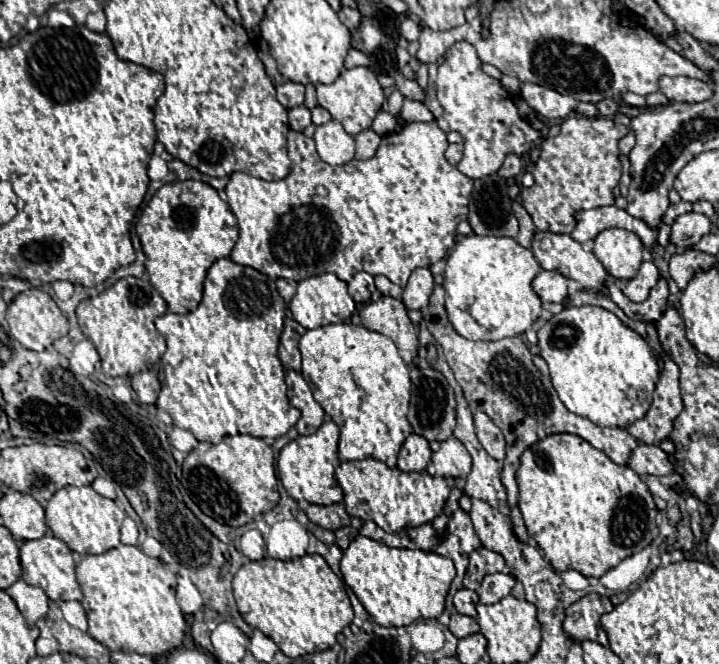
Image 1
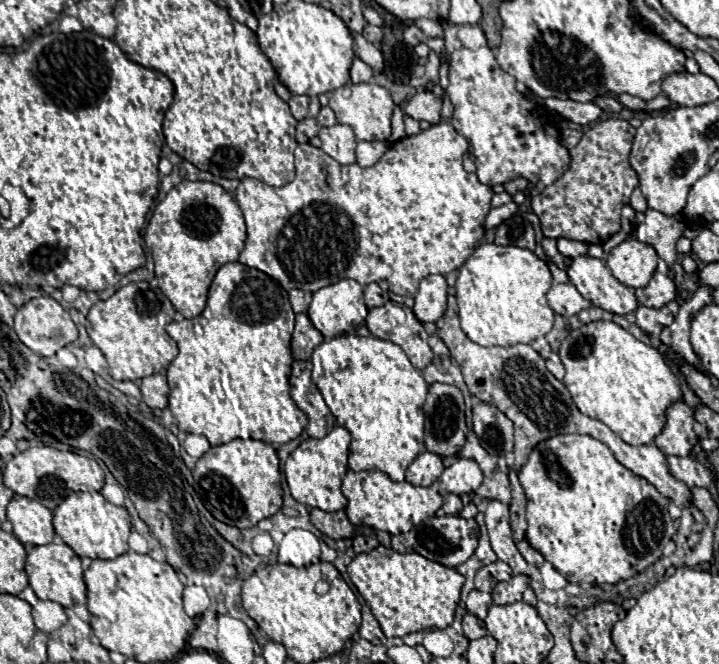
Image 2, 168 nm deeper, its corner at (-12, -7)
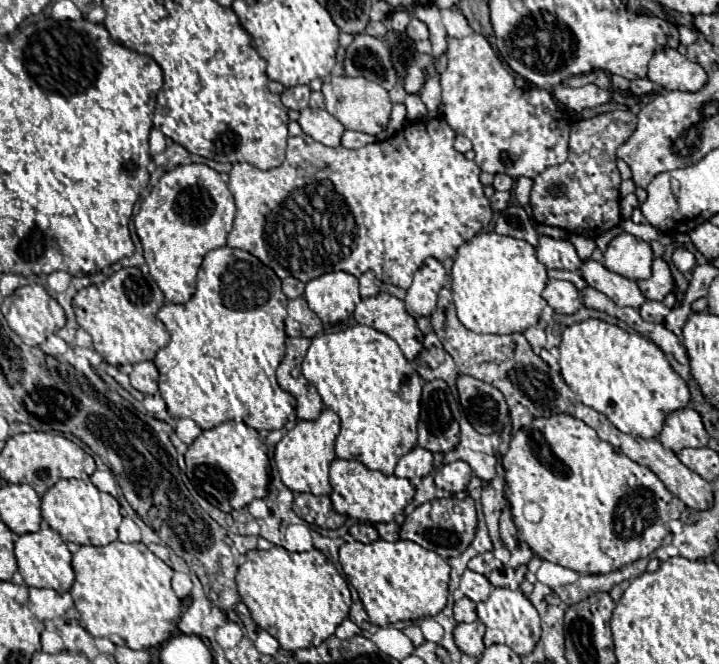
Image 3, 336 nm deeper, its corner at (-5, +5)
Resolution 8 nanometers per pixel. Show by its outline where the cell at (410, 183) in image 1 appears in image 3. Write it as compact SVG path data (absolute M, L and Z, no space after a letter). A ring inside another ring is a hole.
M435 116L413 122L407 130L399 130L391 138L359 150L327 148L301 134L287 140L287 158L279 168L261 172L247 162L233 164L227 186L235 196L237 212L227 246L251 252L279 278L293 276L309 282L335 270L353 276L373 270L381 282L407 290L425 258L433 256L439 262L453 258L459 246L485 230L493 218L479 180L481 170L453 148L455 138L457 132L441 116Z

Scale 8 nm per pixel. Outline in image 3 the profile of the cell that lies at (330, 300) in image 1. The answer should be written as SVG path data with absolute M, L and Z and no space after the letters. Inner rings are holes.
M329 272L307 282L305 300L323 324L345 322L359 302L359 282L353 274Z

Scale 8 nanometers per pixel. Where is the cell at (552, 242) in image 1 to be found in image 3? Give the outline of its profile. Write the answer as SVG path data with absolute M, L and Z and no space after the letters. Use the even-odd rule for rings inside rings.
M587 258L581 262L581 276L587 282L587 286L603 292L617 306L639 308L645 302L645 296L639 292L637 282L627 280L627 278L607 270L601 262L595 262L593 258Z

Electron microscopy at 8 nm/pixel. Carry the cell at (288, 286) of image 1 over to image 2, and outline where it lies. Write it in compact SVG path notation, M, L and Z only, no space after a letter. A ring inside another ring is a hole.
M290 290L290 304L294 308L294 312L306 312L308 306L312 302L312 294L304 292L304 290Z

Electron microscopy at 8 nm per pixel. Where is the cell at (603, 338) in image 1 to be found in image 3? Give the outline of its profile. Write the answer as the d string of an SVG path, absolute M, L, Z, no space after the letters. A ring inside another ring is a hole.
M589 318L565 328L559 352L561 376L567 386L585 406L605 414L625 434L655 438L661 432L665 416L689 404L687 382L677 376L661 348L641 334L631 334L615 324Z

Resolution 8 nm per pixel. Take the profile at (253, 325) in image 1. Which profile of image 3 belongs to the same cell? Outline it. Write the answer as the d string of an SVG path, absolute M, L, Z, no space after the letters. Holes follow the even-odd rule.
M221 246L221 248L211 250L211 252L203 258L203 264L201 264L199 274L197 274L197 282L199 282L199 290L193 294L193 298L191 298L187 304L183 304L183 306L179 306L179 304L165 304L165 306L157 312L157 318L165 324L165 328L167 328L169 334L171 334L169 344L167 344L165 348L161 348L161 350L157 352L157 356L155 356L155 360L153 360L155 366L157 366L157 370L159 370L159 374L161 374L161 376L159 376L159 392L161 392L165 404L167 404L167 408L169 408L169 414L171 414L173 418L181 418L181 416L183 416L183 418L191 418L191 420L197 422L197 426L203 428L203 430L215 428L215 426L219 426L219 424L223 424L223 422L229 422L229 420L233 420L233 422L243 422L247 426L255 428L255 430L281 430L281 428L289 422L289 416L295 414L295 404L297 404L297 400L295 400L291 394L287 394L287 392L277 384L277 380L275 380L275 370L277 370L279 362L281 362L283 356L285 356L285 340L287 340L283 320L285 320L287 316L288 299L285 298L285 294L281 292L281 280L279 280L279 276L277 276L269 266L265 266L261 260L257 260L255 256L251 256L249 252L245 252L245 250L235 250L235 248L229 248L229 246Z

